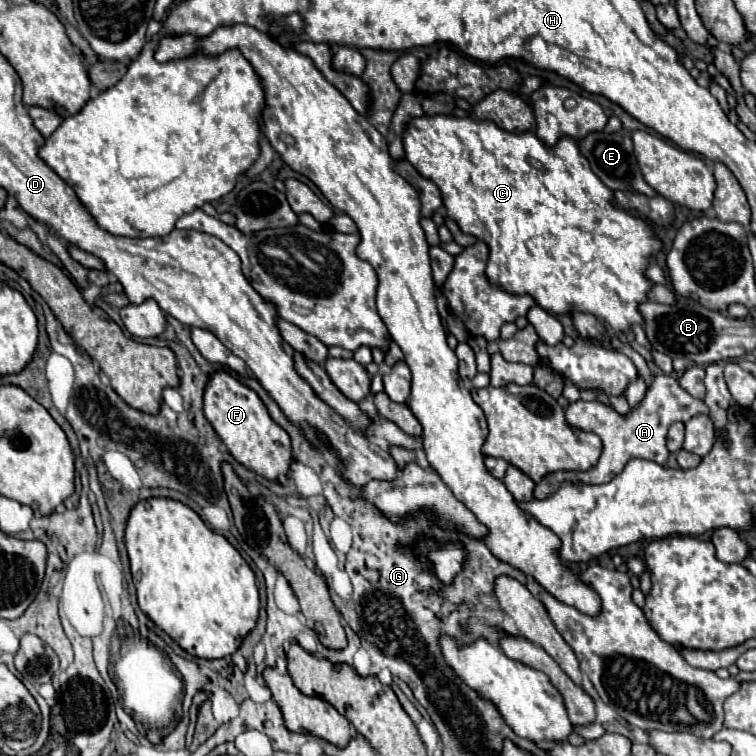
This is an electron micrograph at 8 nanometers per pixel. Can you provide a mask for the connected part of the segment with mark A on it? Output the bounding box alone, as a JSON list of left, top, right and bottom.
[534,372,710,500]

